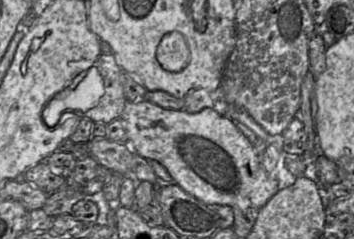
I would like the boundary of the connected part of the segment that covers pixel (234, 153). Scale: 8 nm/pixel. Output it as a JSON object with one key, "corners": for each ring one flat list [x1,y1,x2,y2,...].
{"corners":[[147,100,126,101,121,121,127,143,135,153,160,163,185,192,206,205,227,205,241,210,260,210,276,193,294,184,298,177,286,168,288,153,283,149,283,137,273,137,280,157,276,168,267,172,254,145,236,127,235,121,211,108,197,113,183,109,160,107]]}

